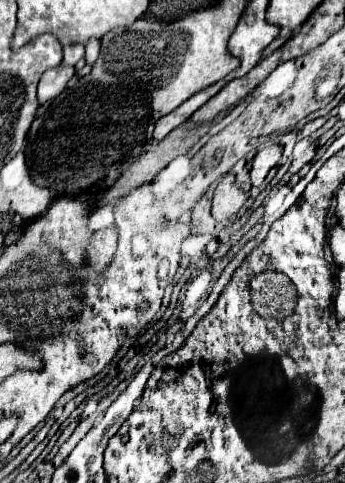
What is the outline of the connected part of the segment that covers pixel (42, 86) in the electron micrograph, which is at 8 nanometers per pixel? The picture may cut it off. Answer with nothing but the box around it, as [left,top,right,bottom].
[37,64,75,104]

